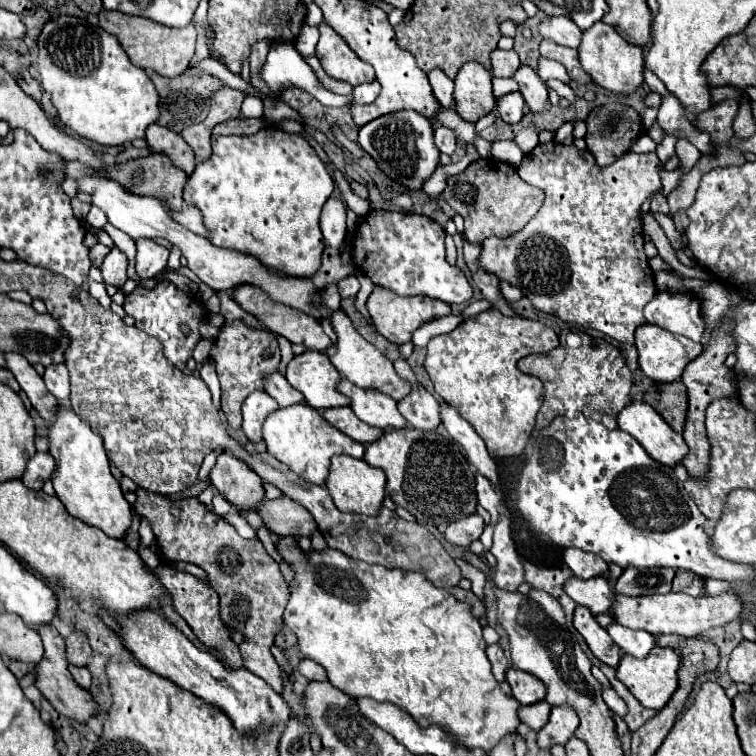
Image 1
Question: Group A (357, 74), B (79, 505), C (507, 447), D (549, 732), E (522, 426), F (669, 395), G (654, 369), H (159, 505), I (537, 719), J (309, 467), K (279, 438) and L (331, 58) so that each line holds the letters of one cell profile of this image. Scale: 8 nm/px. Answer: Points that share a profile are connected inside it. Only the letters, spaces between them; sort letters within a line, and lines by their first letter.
A L
B
C E
D
F
G
H
I
J K

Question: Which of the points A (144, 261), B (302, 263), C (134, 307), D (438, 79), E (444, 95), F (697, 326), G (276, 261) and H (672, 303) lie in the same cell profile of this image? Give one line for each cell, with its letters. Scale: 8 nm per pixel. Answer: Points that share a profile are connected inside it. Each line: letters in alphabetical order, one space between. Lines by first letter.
A
B G
C
D E
F H

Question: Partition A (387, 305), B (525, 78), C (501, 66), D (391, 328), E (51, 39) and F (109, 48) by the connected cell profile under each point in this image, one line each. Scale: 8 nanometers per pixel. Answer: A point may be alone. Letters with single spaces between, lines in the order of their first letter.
A D
B
C
E F

